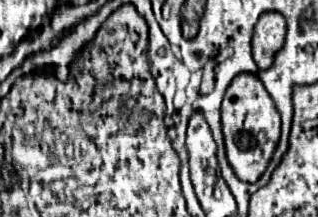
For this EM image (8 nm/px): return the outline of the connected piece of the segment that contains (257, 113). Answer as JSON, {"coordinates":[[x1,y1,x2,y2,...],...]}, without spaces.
{"coordinates":[[241,73,233,79,223,97,221,123,223,123,227,159,233,173,245,183,257,183,259,175,263,175,263,171,267,169,271,155,275,153,275,147,279,143,281,117,267,89,255,75]]}

